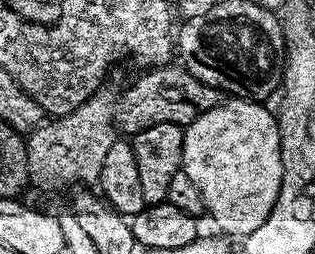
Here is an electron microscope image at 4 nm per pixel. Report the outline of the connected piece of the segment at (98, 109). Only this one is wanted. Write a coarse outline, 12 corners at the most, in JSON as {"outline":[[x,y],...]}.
{"outline":[[115,100],[32,129],[29,174],[93,186],[115,139]]}

